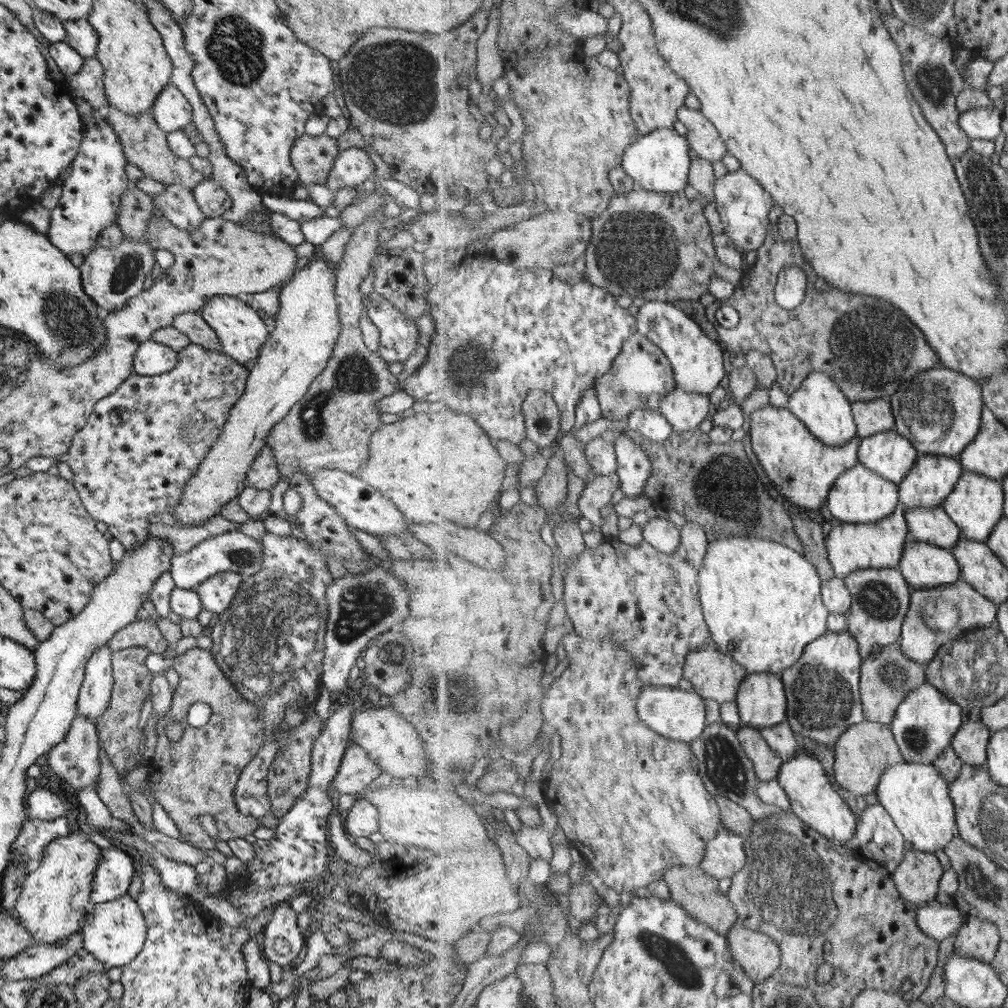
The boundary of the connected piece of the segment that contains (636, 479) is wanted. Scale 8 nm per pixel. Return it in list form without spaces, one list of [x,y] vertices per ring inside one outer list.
[[[628,428],[618,432],[618,439],[615,442],[616,453],[618,456],[618,475],[620,476],[620,496],[635,500],[644,495],[645,486],[649,484],[649,477],[652,473],[652,460],[644,451],[642,446],[631,441],[625,432]]]

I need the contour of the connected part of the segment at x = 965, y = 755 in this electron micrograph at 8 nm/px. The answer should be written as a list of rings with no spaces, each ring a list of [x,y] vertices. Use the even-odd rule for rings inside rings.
[[[973,718],[954,736],[952,745],[965,763],[974,767],[988,764],[989,741],[992,731],[981,720]]]

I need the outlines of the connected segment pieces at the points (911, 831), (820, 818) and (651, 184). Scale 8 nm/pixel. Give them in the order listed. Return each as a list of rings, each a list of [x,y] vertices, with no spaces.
[[[905,762],[889,767],[881,777],[876,796],[914,850],[938,852],[945,849],[958,833],[956,806],[950,792],[950,782],[945,780],[934,763]]]
[[[799,756],[782,764],[777,780],[789,795],[793,812],[813,830],[831,842],[851,844],[857,833],[857,818],[847,806],[844,797],[837,794],[817,758]]]
[[[662,128],[641,136],[637,142],[627,148],[623,168],[635,179],[639,188],[655,192],[682,192],[689,186],[689,168],[691,168],[691,146],[687,136],[681,136],[674,129]]]

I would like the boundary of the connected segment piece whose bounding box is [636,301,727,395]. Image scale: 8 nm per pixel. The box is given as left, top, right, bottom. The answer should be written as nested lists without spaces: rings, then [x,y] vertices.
[[[646,301],[636,315],[637,328],[641,336],[647,337],[651,342],[657,344],[661,351],[668,357],[673,368],[673,374],[677,382],[677,389],[685,392],[695,392],[695,394],[710,395],[721,387],[723,378],[727,376],[725,372],[725,356],[723,348],[703,332],[703,328],[681,308],[671,305],[670,301]]]

